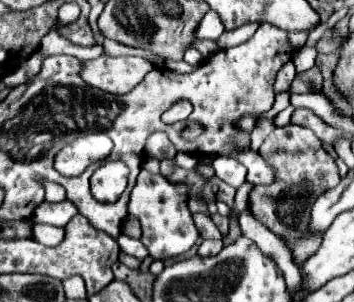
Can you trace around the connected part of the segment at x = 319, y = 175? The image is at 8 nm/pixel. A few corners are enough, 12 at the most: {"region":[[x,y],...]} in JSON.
{"region":[[274,130],[258,152],[274,182],[248,210],[302,266],[322,244],[312,204],[338,166],[310,130]]}

